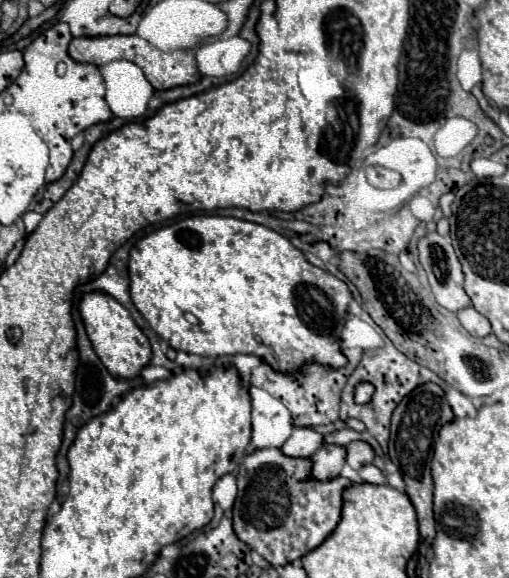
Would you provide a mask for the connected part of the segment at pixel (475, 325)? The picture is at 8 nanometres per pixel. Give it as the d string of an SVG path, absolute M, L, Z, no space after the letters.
M472 306L460 310L460 312L458 312L458 320L460 320L460 324L462 324L472 336L476 336L476 338L484 338L484 336L488 336L488 334L492 332L488 318L482 316L480 312L476 312Z

